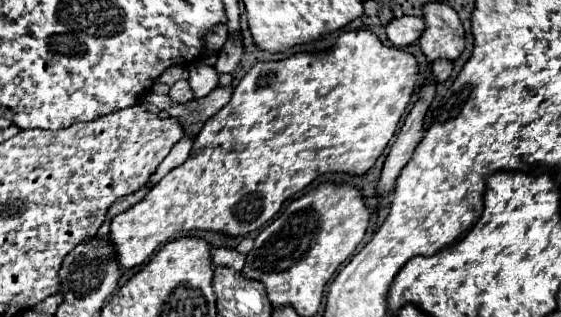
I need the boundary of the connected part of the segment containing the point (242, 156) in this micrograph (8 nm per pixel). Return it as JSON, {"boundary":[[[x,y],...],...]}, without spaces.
{"boundary":[[[369,28],[345,30],[337,38],[337,42],[327,52],[321,52],[321,54],[317,54],[317,52],[299,52],[299,54],[293,54],[293,56],[277,60],[277,62],[257,62],[243,76],[243,80],[239,82],[239,86],[233,90],[233,96],[231,96],[229,104],[225,104],[215,116],[211,116],[203,124],[201,132],[195,138],[195,144],[193,144],[193,150],[189,154],[189,158],[181,166],[177,166],[169,174],[165,174],[163,180],[159,180],[141,202],[133,204],[131,208],[127,208],[125,212],[121,212],[121,214],[117,214],[113,218],[113,222],[111,222],[111,242],[117,248],[119,264],[123,268],[141,266],[159,246],[163,246],[167,240],[173,240],[173,238],[177,238],[177,236],[181,236],[181,234],[185,234],[189,230],[215,230],[215,232],[223,232],[223,234],[231,234],[231,236],[243,236],[243,234],[255,232],[255,230],[263,228],[279,212],[281,204],[287,198],[291,198],[293,194],[297,194],[299,190],[303,190],[317,176],[321,176],[325,172],[365,174],[375,164],[375,160],[381,156],[381,152],[385,150],[385,146],[389,144],[389,140],[393,138],[393,134],[397,130],[397,124],[399,124],[405,108],[411,102],[417,78],[419,78],[417,58],[411,52],[407,52],[407,50],[381,44],[381,40],[377,38],[377,34],[373,34]]]}

